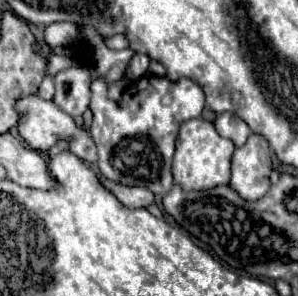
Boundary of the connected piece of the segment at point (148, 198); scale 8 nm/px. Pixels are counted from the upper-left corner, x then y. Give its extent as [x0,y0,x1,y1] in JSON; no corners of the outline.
[102,179,154,209]

